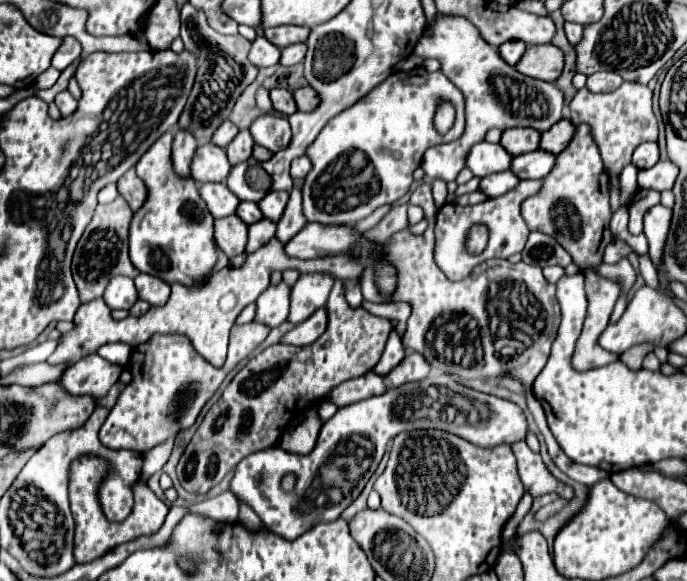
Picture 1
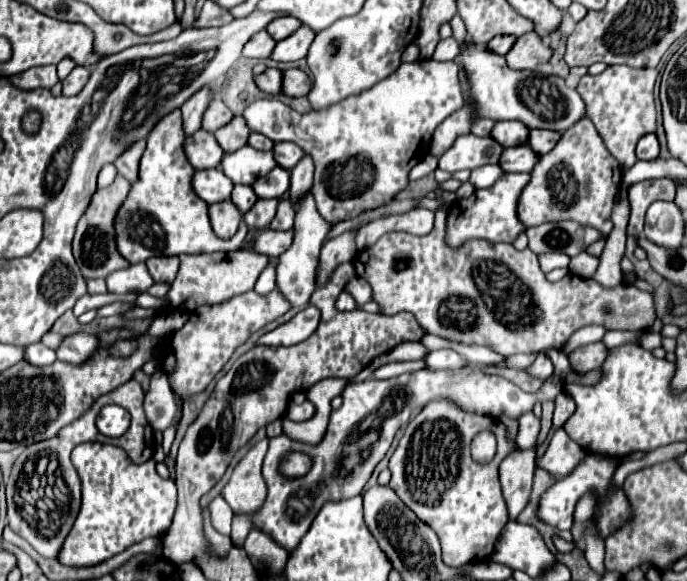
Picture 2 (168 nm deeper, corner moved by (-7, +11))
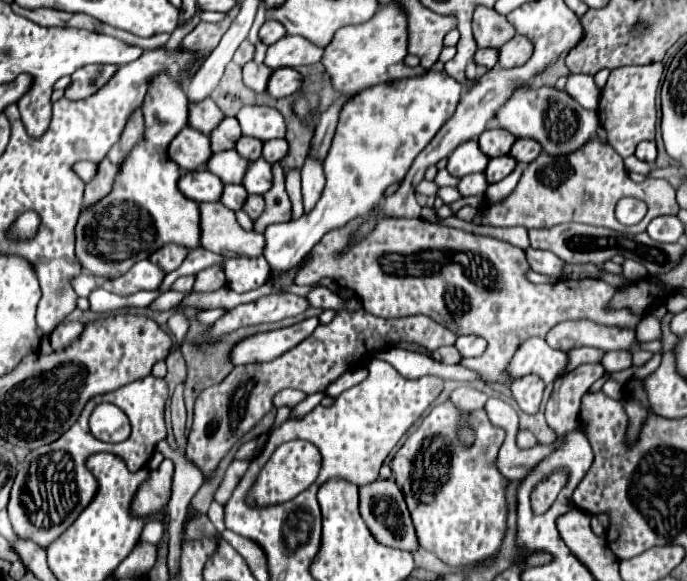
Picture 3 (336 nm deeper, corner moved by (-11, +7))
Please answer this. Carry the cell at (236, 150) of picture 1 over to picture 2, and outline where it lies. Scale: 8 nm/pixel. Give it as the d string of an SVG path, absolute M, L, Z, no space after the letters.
M233 117L227 125L223 125L223 129L215 131L215 139L225 153L231 153L231 151L235 151L247 143L249 133L251 131L247 129L243 117Z

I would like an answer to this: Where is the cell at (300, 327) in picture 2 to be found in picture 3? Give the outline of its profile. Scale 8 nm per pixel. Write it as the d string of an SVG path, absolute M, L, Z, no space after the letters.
M309 317L297 325L285 327L285 329L275 329L267 333L257 333L253 337L243 339L235 349L233 349L233 363L235 365L247 365L255 361L271 361L295 345L299 345L303 339L307 339L315 327L319 325L317 317Z

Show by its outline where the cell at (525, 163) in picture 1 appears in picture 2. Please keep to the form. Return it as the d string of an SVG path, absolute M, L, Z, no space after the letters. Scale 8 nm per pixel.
M517 145L511 149L503 149L501 157L499 157L499 167L503 171L515 171L515 173L529 173L535 165L535 159L539 159L537 153L531 153L531 149L527 149L527 145Z

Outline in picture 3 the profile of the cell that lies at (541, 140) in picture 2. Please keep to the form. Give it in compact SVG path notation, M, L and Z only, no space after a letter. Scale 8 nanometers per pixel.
M517 139L509 155L515 157L519 163L531 163L541 155L541 151L543 147L535 139Z

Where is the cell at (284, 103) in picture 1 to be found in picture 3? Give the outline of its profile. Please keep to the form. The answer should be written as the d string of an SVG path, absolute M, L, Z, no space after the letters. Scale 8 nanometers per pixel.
M249 61L243 67L243 81L249 89L253 89L257 93L265 93L271 73L273 73L273 69L269 69L267 65L257 65L255 61Z

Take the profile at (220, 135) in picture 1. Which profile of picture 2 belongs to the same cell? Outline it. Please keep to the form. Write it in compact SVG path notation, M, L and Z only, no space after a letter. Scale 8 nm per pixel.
M215 97L209 107L205 109L203 113L203 119L201 119L201 125L205 131L215 131L219 127L223 127L227 121L231 121L233 113L227 109L227 105L223 105L223 101L219 97Z

